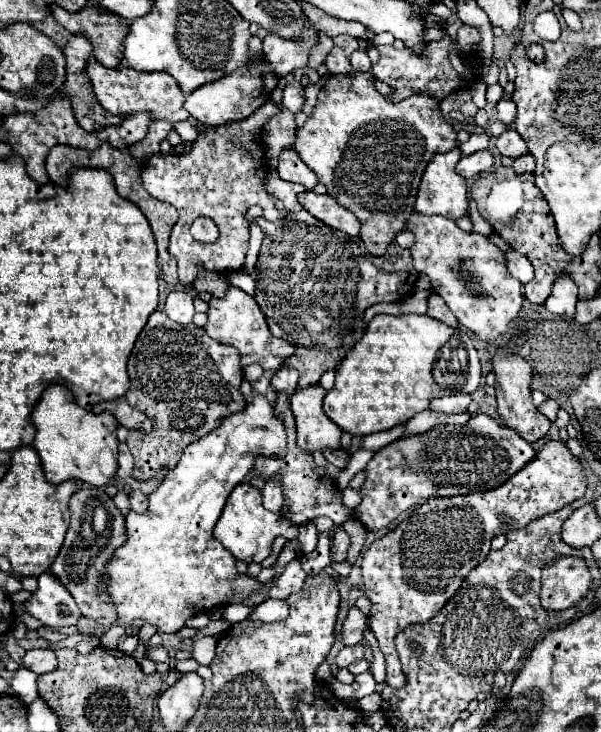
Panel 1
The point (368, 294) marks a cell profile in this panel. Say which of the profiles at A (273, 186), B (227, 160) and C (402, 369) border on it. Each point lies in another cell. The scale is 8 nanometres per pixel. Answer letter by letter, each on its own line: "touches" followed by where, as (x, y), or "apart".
A: touches (294, 211)
B: touches (275, 221)
C: touches (353, 347)

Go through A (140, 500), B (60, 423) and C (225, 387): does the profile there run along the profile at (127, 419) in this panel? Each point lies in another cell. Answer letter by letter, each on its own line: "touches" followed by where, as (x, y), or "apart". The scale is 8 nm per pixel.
A: apart
B: touches (109, 412)
C: touches (141, 412)

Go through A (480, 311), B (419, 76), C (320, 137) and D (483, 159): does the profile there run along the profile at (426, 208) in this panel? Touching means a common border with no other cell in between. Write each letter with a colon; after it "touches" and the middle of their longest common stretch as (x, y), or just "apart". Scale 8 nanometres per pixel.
A: touches (436, 214)
B: apart
C: touches (424, 172)
D: touches (458, 172)

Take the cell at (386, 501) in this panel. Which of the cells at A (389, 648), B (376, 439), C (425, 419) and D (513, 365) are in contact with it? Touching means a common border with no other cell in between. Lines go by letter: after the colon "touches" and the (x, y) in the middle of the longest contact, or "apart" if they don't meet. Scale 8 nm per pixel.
A: touches (480, 491)
B: touches (388, 444)
C: touches (459, 424)
D: touches (518, 434)

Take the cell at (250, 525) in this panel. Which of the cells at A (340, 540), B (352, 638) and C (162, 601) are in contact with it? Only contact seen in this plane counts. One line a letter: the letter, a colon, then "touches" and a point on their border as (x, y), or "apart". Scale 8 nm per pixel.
A: apart
B: apart
C: touches (217, 522)

